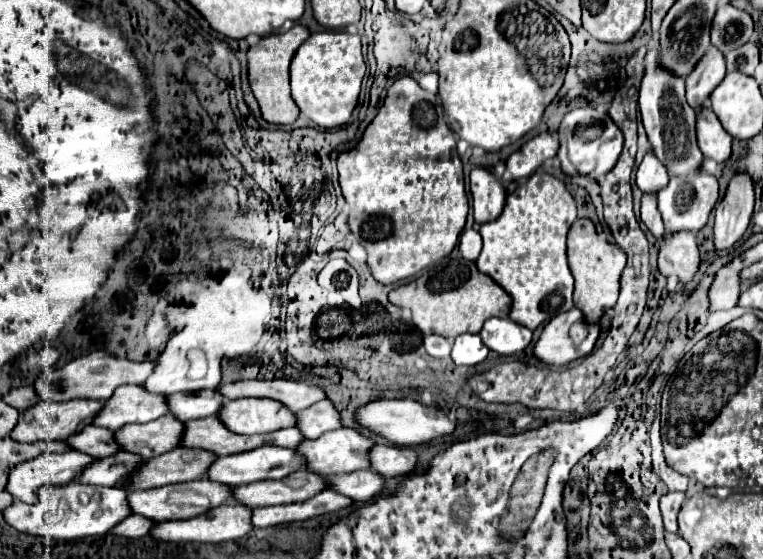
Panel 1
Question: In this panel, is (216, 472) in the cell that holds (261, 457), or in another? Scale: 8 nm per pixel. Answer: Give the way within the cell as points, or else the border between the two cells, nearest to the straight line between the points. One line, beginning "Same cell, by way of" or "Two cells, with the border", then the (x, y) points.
Same cell, by way of (238, 464)

